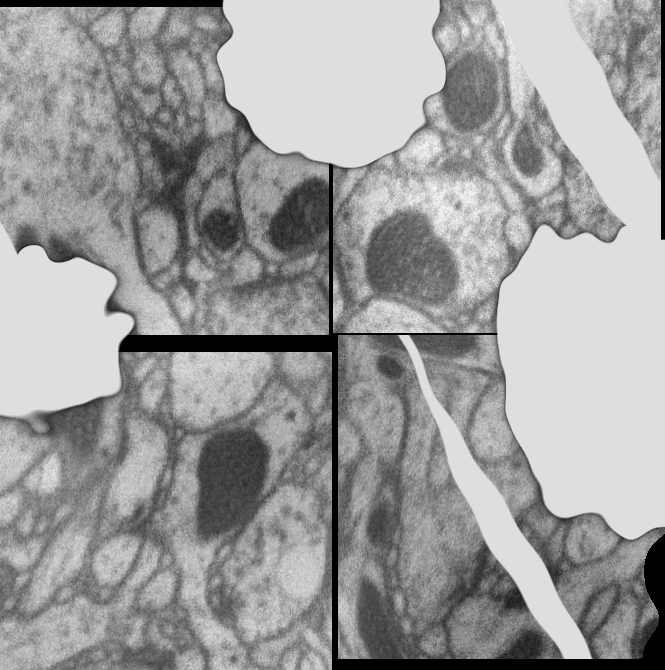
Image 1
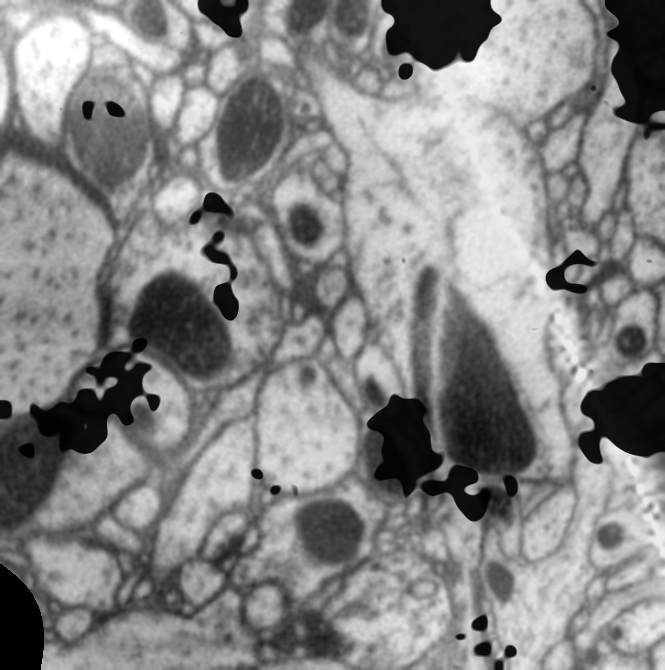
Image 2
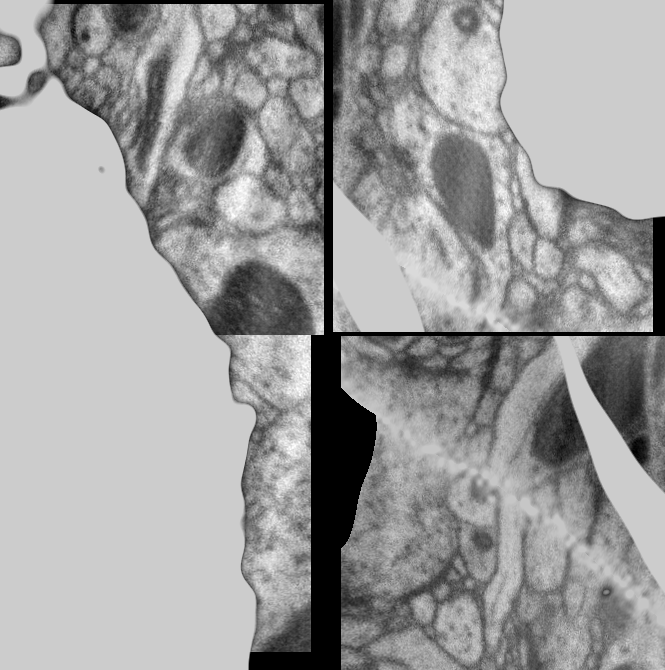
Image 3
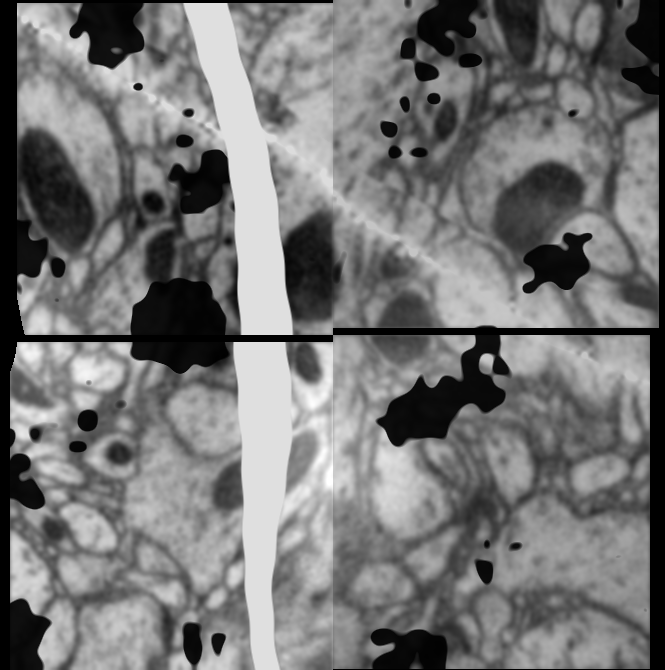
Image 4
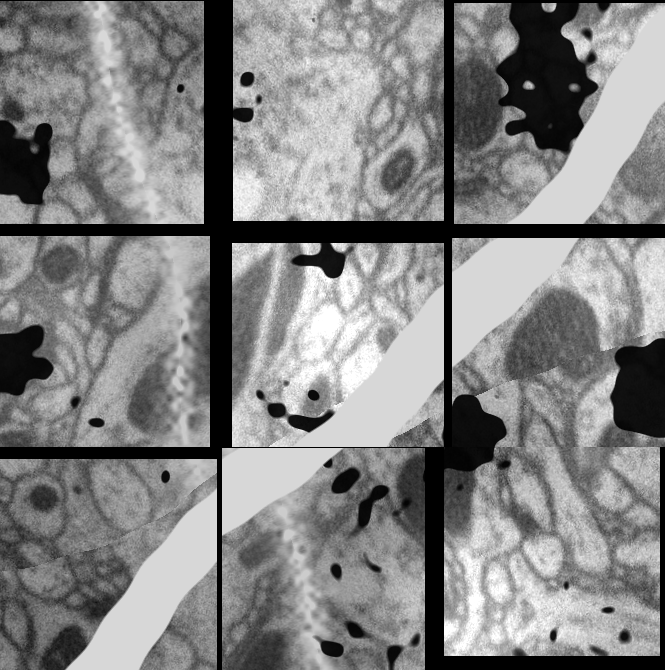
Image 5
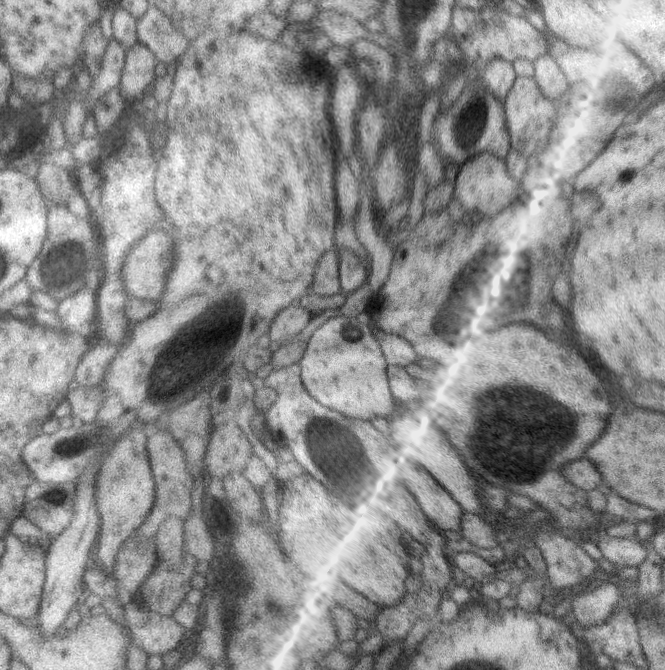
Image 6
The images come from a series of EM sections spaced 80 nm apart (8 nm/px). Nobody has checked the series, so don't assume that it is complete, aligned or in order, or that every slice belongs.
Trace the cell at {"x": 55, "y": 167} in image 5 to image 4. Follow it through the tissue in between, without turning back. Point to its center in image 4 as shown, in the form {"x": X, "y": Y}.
{"x": 135, "y": 123}

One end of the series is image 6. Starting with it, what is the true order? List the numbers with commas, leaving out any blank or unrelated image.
6, 3, 1, 5, 2, 4

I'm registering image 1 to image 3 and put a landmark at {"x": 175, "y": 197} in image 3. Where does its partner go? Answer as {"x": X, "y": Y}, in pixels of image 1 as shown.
{"x": 484, "y": 146}

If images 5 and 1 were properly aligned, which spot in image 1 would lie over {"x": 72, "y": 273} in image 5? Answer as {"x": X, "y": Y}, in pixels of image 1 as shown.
{"x": 215, "y": 241}

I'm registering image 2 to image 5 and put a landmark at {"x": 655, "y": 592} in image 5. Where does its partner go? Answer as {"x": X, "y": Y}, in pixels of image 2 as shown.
{"x": 92, "y": 616}

